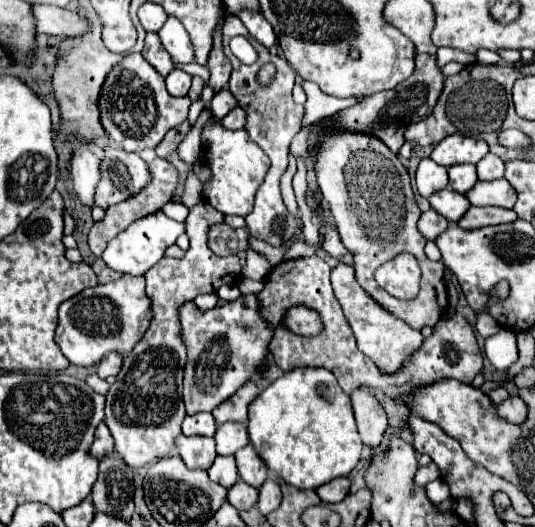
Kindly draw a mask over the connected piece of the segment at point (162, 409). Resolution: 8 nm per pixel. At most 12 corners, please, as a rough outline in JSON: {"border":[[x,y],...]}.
{"border":[[189,211],[191,247],[145,273],[153,321],[109,387],[105,423],[129,467],[175,453],[177,311],[241,277],[207,247],[223,213]]}

